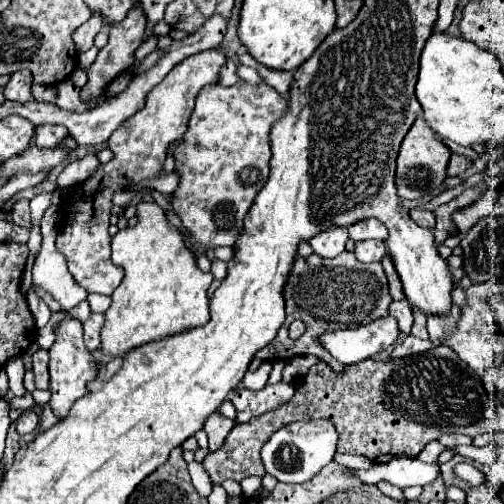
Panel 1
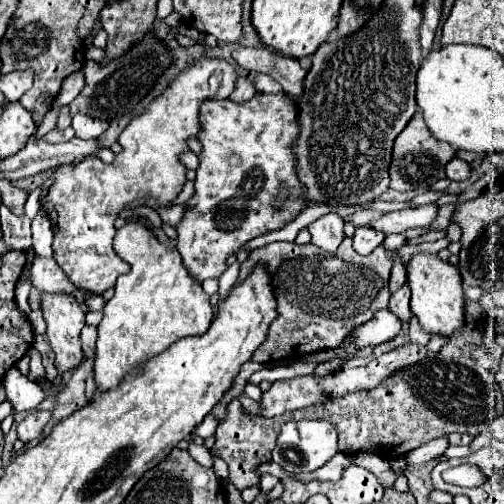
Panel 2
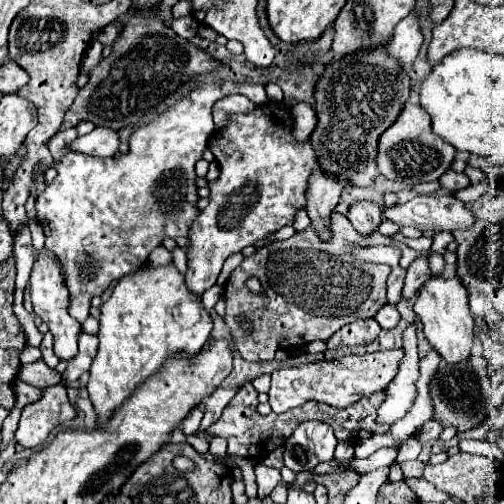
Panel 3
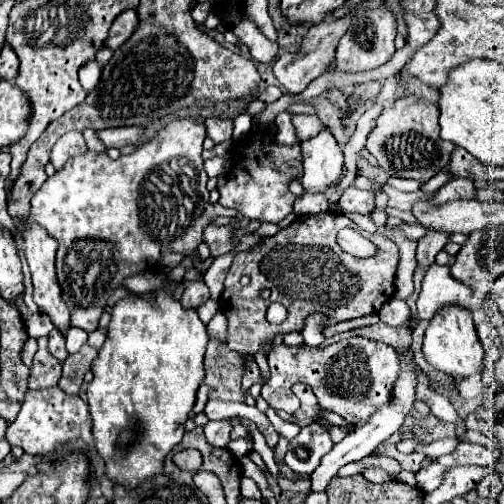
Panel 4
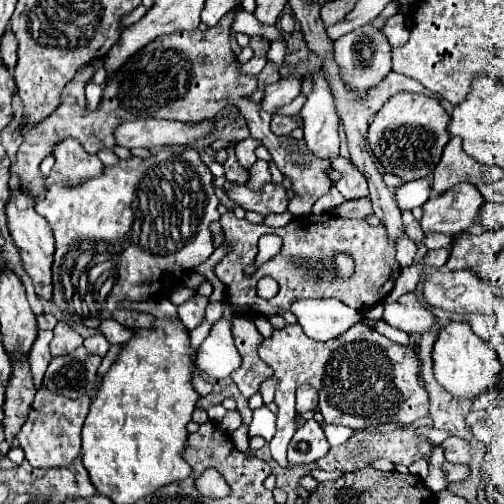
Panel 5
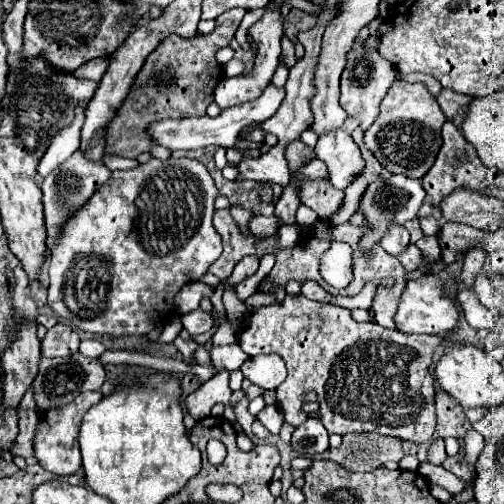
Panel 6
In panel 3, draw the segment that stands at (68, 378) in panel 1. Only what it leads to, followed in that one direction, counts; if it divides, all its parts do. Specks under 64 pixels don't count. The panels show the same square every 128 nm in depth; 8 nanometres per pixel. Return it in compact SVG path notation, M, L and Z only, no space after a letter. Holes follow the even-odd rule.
M46 246L36 254L36 262L34 262L32 276L30 276L30 294L32 294L34 312L48 324L48 328L54 336L54 352L58 354L58 358L70 360L72 356L76 356L80 324L68 316L68 288L62 280L56 254L52 254L52 250L48 250Z

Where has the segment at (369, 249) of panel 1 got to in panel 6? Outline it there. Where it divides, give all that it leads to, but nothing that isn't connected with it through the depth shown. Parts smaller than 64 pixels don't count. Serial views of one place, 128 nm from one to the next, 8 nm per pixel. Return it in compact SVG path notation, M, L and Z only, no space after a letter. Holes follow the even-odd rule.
M344 128L320 134L314 152L316 158L326 162L330 170L330 184L338 190L344 190L364 168L360 148L352 140L350 132L346 132Z

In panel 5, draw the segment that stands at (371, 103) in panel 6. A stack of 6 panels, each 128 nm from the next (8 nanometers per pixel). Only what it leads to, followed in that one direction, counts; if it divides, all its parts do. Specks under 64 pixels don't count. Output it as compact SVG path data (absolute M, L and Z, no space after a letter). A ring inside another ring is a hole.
M366 24L364 28L356 28L354 32L348 32L334 42L334 60L338 62L340 78L350 92L368 94L372 88L380 84L380 80L384 80L384 76L392 70L388 48L390 48L388 40L372 24Z

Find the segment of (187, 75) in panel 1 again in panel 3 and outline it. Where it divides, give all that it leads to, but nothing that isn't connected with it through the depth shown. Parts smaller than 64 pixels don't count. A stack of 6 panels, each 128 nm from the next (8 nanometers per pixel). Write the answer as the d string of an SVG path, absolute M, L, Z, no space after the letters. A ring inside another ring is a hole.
M226 82L226 84L204 84L204 86L198 86L190 96L178 100L170 110L166 110L164 114L160 114L156 120L148 122L146 126L140 126L132 136L130 136L130 152L120 156L118 160L114 158L98 158L98 156L90 156L90 154L82 154L82 152L70 152L68 156L64 156L64 160L60 160L60 164L56 164L56 170L58 170L58 176L54 178L52 184L46 186L46 190L38 196L36 200L36 220L40 222L40 226L44 228L44 234L46 234L46 246L60 258L62 262L62 268L64 268L64 282L68 286L68 292L70 292L70 306L68 306L68 312L74 320L78 320L80 324L90 316L90 302L94 296L100 296L114 280L120 280L122 276L126 274L132 274L136 272L136 268L140 268L140 264L148 262L148 256L150 252L156 248L156 246L162 246L164 238L182 238L182 236L188 236L190 232L190 226L192 222L196 220L196 216L200 214L200 208L198 208L198 186L196 186L196 162L202 158L202 152L206 150L208 146L208 140L214 132L214 122L212 122L212 104L228 94L244 94L248 96L256 106L266 106L268 104L268 96L266 96L266 90L264 86L260 84L232 84L232 82Z

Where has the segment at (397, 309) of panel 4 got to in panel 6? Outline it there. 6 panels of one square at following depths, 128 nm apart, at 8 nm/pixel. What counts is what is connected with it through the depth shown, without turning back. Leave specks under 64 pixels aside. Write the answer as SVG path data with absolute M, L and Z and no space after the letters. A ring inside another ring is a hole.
M424 274L418 280L410 280L404 288L398 312L394 316L396 328L406 334L448 334L452 328L458 326L460 318L460 304L452 298L450 290L444 288L442 280L436 274Z

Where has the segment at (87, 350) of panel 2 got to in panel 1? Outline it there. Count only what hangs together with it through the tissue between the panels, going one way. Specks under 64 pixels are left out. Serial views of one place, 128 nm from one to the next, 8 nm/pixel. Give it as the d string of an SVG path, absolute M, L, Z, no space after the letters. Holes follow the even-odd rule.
M92 314L84 322L84 342L86 342L86 348L90 352L94 352L100 346L100 328L102 328L102 322L104 322L102 314Z

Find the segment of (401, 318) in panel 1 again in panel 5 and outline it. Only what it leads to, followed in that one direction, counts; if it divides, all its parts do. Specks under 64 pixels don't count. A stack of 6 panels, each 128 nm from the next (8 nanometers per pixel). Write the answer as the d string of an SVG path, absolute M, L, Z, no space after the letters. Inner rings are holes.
M468 182L456 184L448 192L430 198L422 208L422 230L424 232L442 232L442 234L458 234L462 230L480 224L480 214L486 200L480 190Z

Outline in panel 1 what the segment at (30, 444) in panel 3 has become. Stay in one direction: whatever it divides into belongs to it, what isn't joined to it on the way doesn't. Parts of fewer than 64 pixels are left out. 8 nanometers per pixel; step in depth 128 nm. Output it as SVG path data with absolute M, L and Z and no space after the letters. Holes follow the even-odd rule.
M28 410L28 412L24 412L18 420L16 420L16 430L18 430L18 434L20 436L26 436L26 434L32 434L34 430L36 430L36 426L38 426L38 414L36 412L32 412L32 410Z

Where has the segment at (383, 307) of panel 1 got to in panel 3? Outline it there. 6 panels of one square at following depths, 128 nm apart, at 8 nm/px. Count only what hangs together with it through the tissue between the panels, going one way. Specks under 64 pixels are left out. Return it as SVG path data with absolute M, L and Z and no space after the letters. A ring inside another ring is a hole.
M340 212L330 214L328 240L322 240L310 224L306 230L296 232L288 240L274 240L270 246L256 250L244 258L244 262L230 274L224 284L224 322L244 360L274 360L274 354L280 348L302 348L312 340L328 340L338 328L360 318L372 318L386 304L386 278L392 268L388 264L366 264L354 260L344 252L346 244L350 242L360 246L396 246L402 252L402 268L408 268L412 260L422 254L414 252L402 242L382 236L378 230L370 236L362 236ZM250 276L256 276L262 282L264 294L252 294L246 290L244 282ZM246 320L250 330L240 328L246 324Z

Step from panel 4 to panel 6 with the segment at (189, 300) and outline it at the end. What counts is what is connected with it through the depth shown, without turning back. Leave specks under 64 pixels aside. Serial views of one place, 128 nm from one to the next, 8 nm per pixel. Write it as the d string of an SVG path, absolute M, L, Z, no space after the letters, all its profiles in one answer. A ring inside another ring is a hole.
M196 308L196 310L188 312L188 314L182 314L182 324L192 336L206 338L210 334L210 330L214 328L214 318L210 314L202 312L200 308Z

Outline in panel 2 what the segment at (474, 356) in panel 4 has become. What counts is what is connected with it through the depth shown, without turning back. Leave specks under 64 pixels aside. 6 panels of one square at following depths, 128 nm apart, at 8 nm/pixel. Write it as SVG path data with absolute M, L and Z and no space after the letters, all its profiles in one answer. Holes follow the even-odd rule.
M422 252L412 256L406 270L408 270L410 288L412 288L410 310L420 320L420 326L426 332L436 336L444 336L444 338L458 336L464 326L464 304L466 304L458 268L448 262L442 262L438 256Z

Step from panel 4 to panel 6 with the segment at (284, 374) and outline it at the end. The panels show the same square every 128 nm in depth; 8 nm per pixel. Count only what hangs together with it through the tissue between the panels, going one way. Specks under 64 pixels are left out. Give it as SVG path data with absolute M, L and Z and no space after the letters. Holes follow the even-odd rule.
M286 294L282 302L274 300L272 304L268 306L260 306L250 318L248 318L248 324L242 328L240 332L240 348L246 352L246 354L280 354L282 360L286 362L288 366L288 376L284 380L284 384L280 384L276 388L276 400L278 400L278 406L280 410L284 412L284 420L292 426L298 426L302 424L304 420L308 420L308 414L302 412L302 406L304 406L304 396L306 392L316 392L318 396L318 404L320 408L324 408L324 414L320 414L320 422L324 424L324 428L330 432L330 434L350 434L350 432L378 432L378 434L384 434L384 436L394 436L394 438L400 438L400 440L410 440L410 442L416 442L416 444L424 444L424 442L430 442L432 434L434 434L434 426L436 426L436 404L434 404L434 398L436 398L436 392L434 392L434 378L428 370L428 366L432 364L432 356L434 356L434 350L440 346L440 344L450 344L450 340L440 340L438 336L430 336L430 334L404 334L400 330L388 330L388 328L382 328L378 324L370 324L370 322L356 322L350 318L350 312L346 308L340 308L340 306L334 306L334 304L324 304L324 302L316 302L316 300L310 300L306 298L304 294Z

